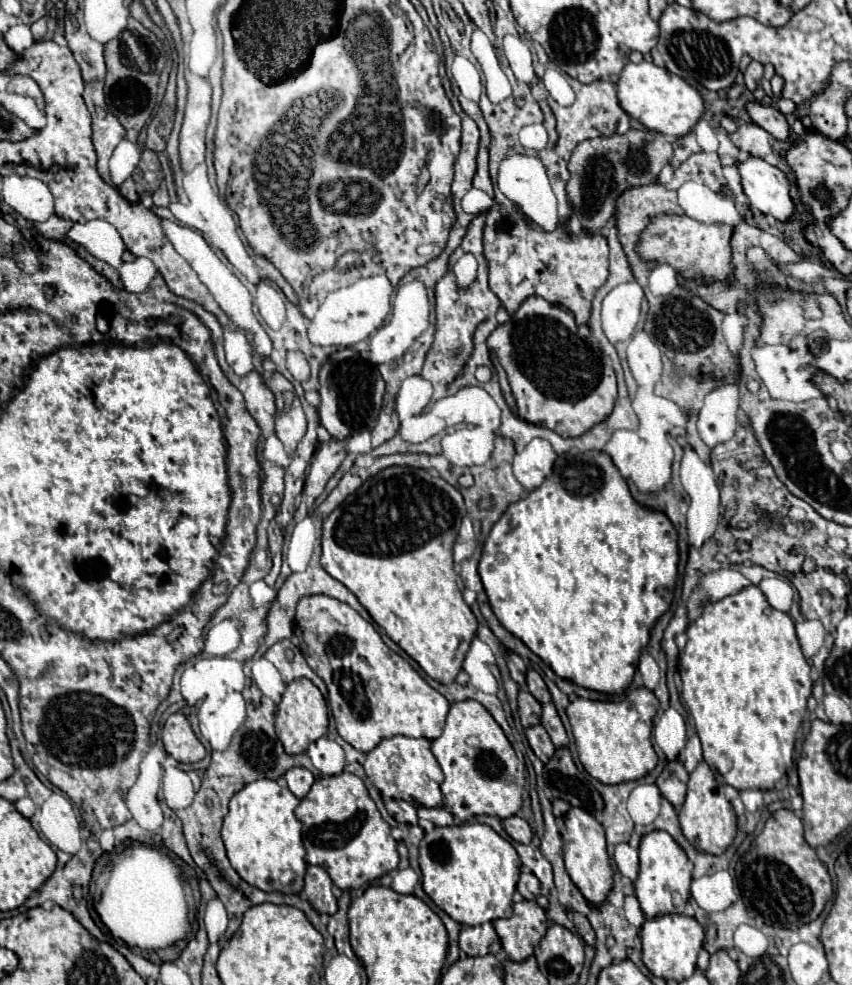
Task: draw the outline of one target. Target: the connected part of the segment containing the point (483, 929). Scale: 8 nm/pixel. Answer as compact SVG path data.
M484 923L478 927L462 927L458 943L468 957L482 957L488 953L496 955L500 951L500 939L492 923Z

